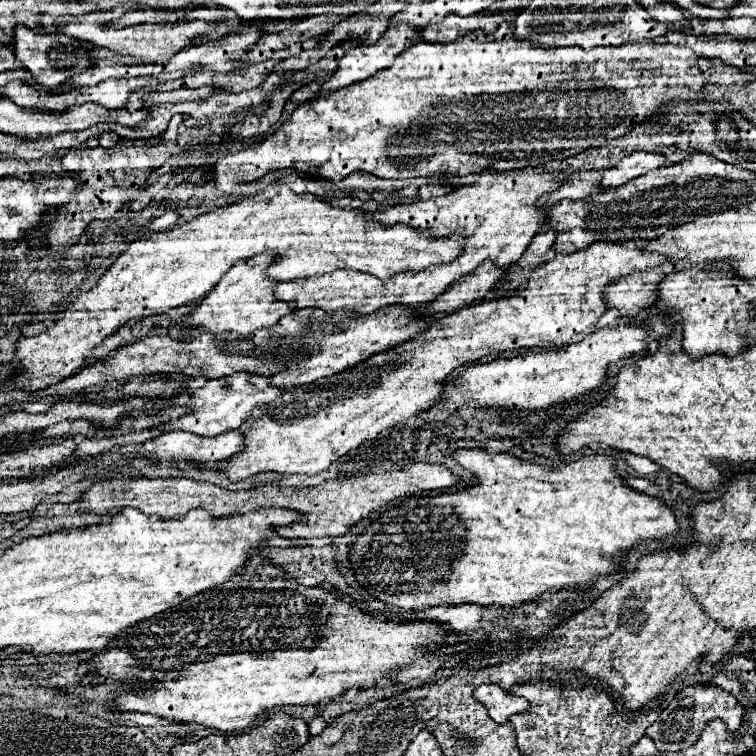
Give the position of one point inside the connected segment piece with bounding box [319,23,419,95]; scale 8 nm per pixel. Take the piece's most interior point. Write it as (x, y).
(363, 61)

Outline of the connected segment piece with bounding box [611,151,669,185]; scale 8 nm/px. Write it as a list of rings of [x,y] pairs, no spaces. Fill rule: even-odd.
[[[635,151],[627,157],[621,159],[621,163],[617,167],[611,169],[611,175],[615,173],[615,177],[619,177],[619,185],[643,175],[643,171],[653,171],[659,167],[667,167],[669,161],[665,155],[661,153],[647,153],[647,151]]]

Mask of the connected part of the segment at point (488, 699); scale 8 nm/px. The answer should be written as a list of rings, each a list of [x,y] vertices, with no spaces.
[[[479,685],[473,697],[487,707],[491,719],[499,725],[507,725],[513,713],[523,713],[529,707],[527,699],[511,695],[509,691],[499,689],[495,685]]]

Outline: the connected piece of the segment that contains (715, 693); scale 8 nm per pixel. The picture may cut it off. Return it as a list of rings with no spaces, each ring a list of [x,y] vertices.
[[[689,685],[689,687],[683,687],[669,701],[669,705],[659,713],[657,721],[647,729],[647,737],[653,739],[653,743],[659,751],[681,751],[683,747],[695,745],[699,739],[699,733],[703,733],[703,727],[713,719],[721,719],[725,723],[727,731],[735,733],[743,721],[743,707],[737,703],[735,697],[725,693],[721,687]]]

